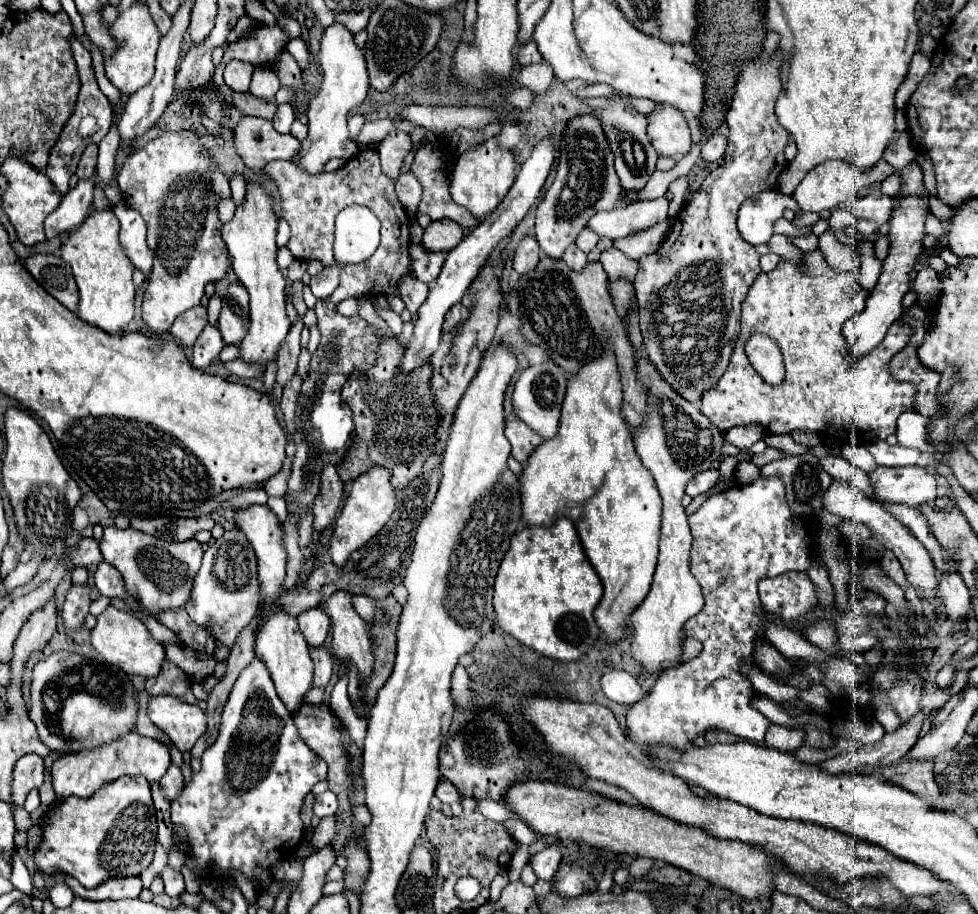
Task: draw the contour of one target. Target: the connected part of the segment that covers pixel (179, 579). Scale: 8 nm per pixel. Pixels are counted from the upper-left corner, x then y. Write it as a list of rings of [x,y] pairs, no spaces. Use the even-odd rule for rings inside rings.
[[[107,526],[103,530],[99,548],[103,560],[121,572],[129,598],[137,600],[141,608],[145,608],[149,614],[183,608],[189,602],[193,590],[193,578],[201,568],[203,558],[203,548],[197,540],[165,542],[133,528],[121,530],[117,526]]]

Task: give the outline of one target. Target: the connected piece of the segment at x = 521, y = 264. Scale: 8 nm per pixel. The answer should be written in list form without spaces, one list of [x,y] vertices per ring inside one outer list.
[[[525,236],[513,256],[513,270],[519,274],[525,274],[529,270],[533,270],[537,266],[537,260],[541,258],[541,250],[539,244],[535,240],[535,236]]]

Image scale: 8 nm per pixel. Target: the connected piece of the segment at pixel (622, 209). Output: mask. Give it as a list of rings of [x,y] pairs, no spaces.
[[[665,196],[655,200],[639,200],[629,206],[617,206],[609,212],[597,212],[587,226],[599,236],[617,240],[667,220],[667,208],[669,200]]]

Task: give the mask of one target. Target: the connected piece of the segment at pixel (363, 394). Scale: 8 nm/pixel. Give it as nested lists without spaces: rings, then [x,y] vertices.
[[[381,338],[379,348],[375,350],[377,352],[375,364],[367,372],[355,370],[343,386],[341,396],[343,396],[343,402],[353,410],[353,424],[355,424],[353,442],[351,442],[345,458],[337,466],[337,472],[339,472],[339,478],[343,484],[359,478],[361,474],[365,474],[367,470],[371,470],[375,466],[383,466],[383,468],[391,470],[393,488],[405,490],[409,486],[409,482],[413,478],[417,478],[417,474],[421,474],[425,460],[435,452],[437,430],[441,426],[441,414],[439,414],[439,408],[435,406],[435,396],[431,392],[433,368],[431,368],[431,362],[427,362],[425,366],[419,366],[419,370],[403,374],[399,370],[399,366],[405,356],[405,348],[407,346],[401,344],[399,338]]]

